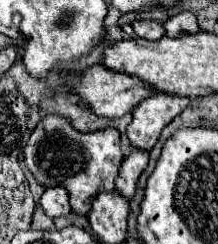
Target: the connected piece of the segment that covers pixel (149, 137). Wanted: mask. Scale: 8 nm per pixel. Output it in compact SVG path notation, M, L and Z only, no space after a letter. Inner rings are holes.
M157 93L133 109L133 121L127 127L127 137L133 149L151 151L163 127L189 105L189 97Z

